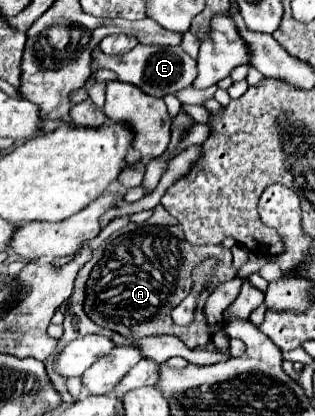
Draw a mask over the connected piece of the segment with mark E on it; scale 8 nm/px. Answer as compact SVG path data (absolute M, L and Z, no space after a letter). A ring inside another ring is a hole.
M136 45L132 51L112 57L104 55L100 49L96 49L96 59L100 67L110 69L118 75L120 81L140 87L144 93L152 97L164 97L168 93L176 93L180 89L186 89L192 85L192 81L198 75L196 59L192 59L182 47L160 47L160 45Z

